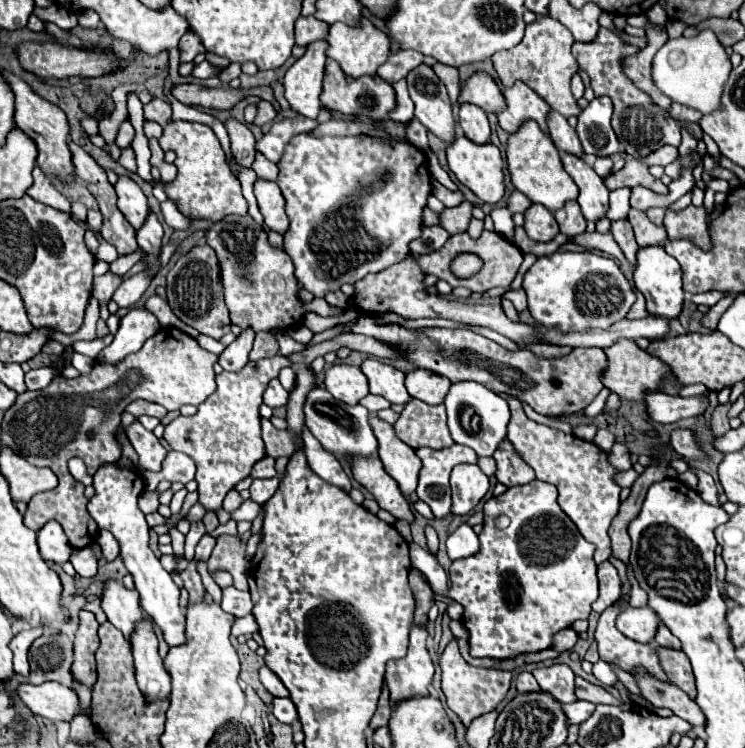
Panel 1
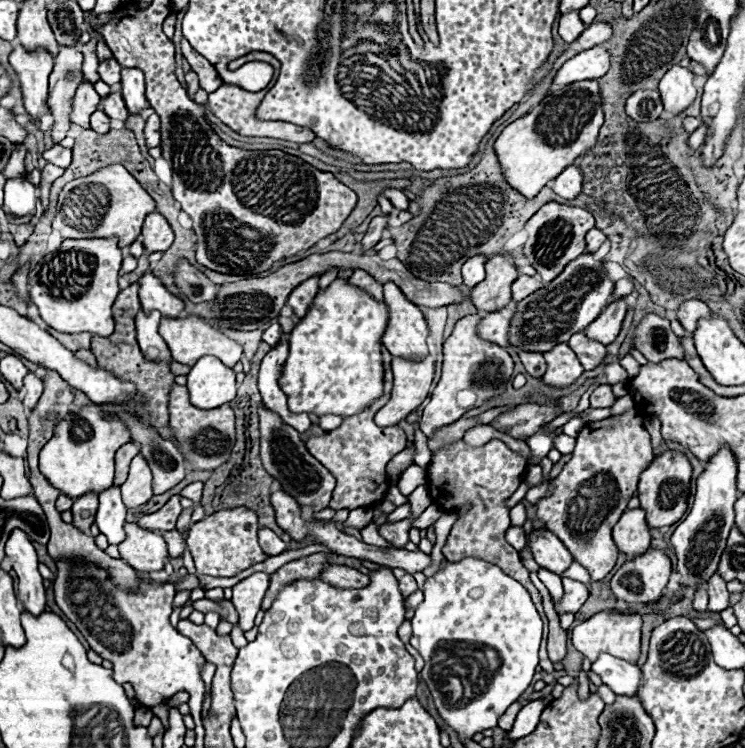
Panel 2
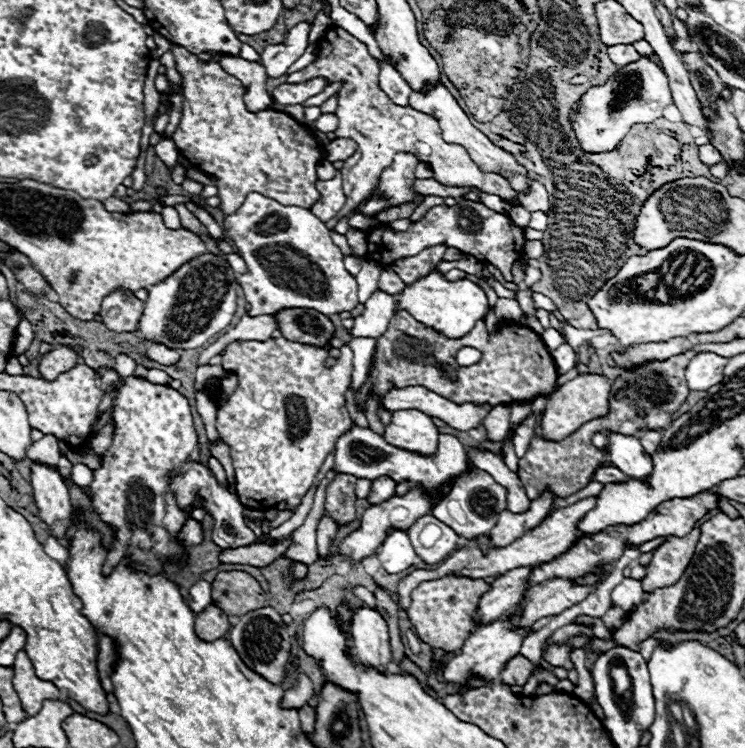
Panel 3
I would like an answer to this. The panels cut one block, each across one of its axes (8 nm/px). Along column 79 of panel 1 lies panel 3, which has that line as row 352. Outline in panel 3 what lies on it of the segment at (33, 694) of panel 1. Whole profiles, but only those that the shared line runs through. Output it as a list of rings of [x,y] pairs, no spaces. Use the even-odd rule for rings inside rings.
[[[714,352],[696,354],[686,368],[686,382],[690,390],[708,390],[710,386],[722,382],[724,366],[728,358],[718,356]]]

